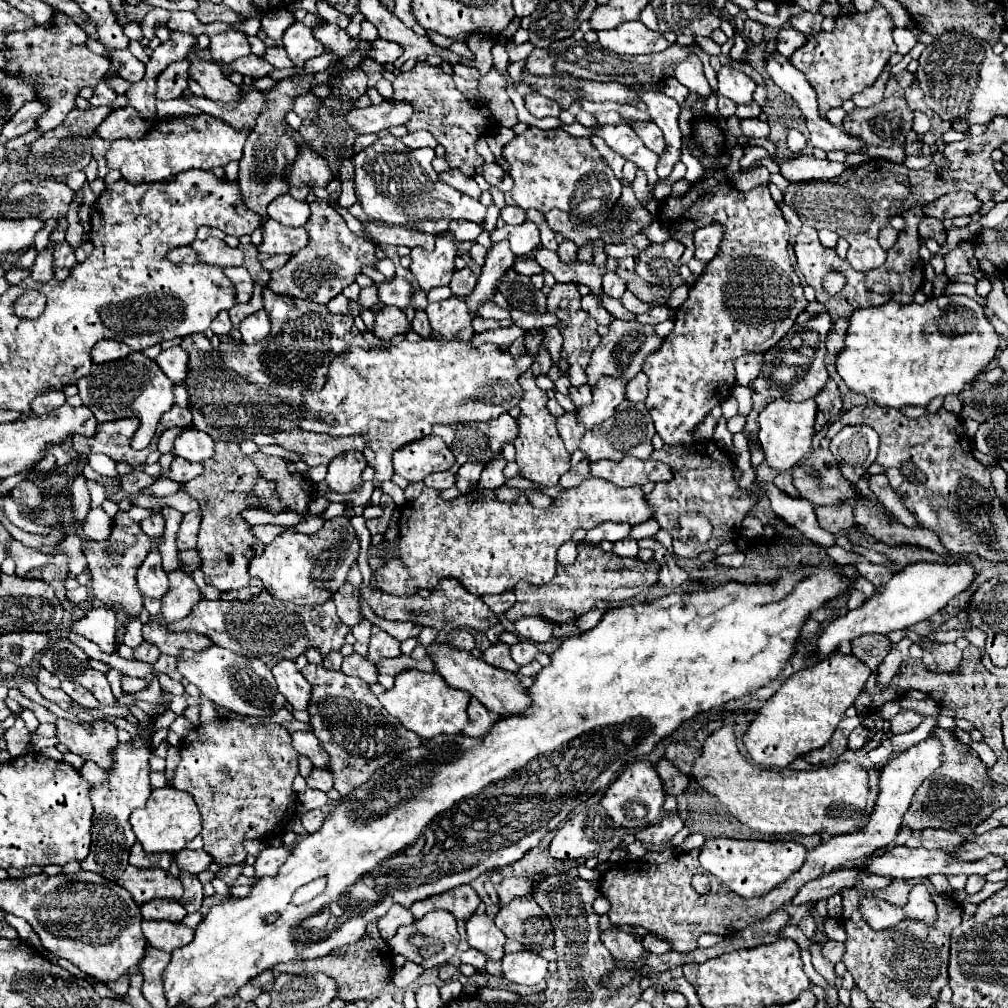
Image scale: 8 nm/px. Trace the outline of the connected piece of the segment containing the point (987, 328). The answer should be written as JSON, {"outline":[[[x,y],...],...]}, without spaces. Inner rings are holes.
{"outline":[[[941,295],[927,299],[923,305],[887,301],[879,307],[855,309],[849,317],[845,333],[845,349],[837,355],[835,367],[839,377],[853,393],[861,393],[881,407],[903,407],[903,405],[927,405],[937,395],[961,393],[979,373],[987,369],[999,347],[999,335],[985,317],[983,307],[965,295]]]}

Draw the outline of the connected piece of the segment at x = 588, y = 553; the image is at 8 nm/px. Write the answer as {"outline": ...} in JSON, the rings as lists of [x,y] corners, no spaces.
{"outline":[[[577,543],[577,559],[571,565],[559,565],[557,575],[553,581],[545,585],[533,585],[533,583],[517,583],[513,593],[517,597],[517,603],[513,609],[505,613],[507,621],[517,621],[519,617],[537,615],[545,617],[553,623],[565,623],[575,621],[583,613],[587,613],[595,601],[605,599],[611,603],[627,603],[635,595],[641,593],[643,587],[657,583],[659,577],[659,565],[657,561],[641,561],[641,559],[629,559],[629,557],[617,557],[613,553],[605,553],[599,547],[591,547],[585,543]]]}

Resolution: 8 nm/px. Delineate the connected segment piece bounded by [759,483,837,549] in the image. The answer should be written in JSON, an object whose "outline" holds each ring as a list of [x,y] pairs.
{"outline":[[[759,483],[759,487],[769,497],[773,511],[781,519],[785,519],[789,525],[797,527],[807,539],[811,539],[815,545],[825,547],[825,549],[835,545],[835,541],[837,541],[835,535],[831,535],[819,527],[811,501],[805,501],[801,497],[789,497],[785,491],[775,487],[773,483]]]}

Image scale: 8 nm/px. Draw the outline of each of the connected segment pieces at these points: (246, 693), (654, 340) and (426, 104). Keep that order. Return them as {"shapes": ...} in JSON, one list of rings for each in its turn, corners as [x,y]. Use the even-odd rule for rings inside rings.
{"shapes":[[[[211,645],[201,653],[181,653],[181,657],[177,657],[177,671],[189,679],[189,683],[197,685],[199,691],[217,707],[235,711],[239,715],[267,717],[285,705],[285,697],[277,691],[271,669],[257,657],[243,657],[229,649]]],[[[615,319],[609,325],[609,333],[605,337],[601,337],[601,343],[595,347],[589,369],[585,369],[587,385],[595,387],[599,377],[603,377],[603,375],[625,377],[625,381],[629,381],[631,377],[635,377],[641,371],[645,357],[651,355],[653,351],[657,351],[657,347],[661,347],[661,341],[663,339],[655,333],[655,329],[651,325],[641,325],[635,319],[631,319],[631,321]]],[[[415,63],[411,71],[397,71],[393,81],[393,97],[391,101],[409,101],[413,105],[413,117],[405,123],[407,131],[427,129],[445,149],[445,159],[450,168],[461,169],[465,175],[475,175],[475,169],[483,163],[483,157],[475,151],[475,143],[479,137],[489,135],[497,121],[487,107],[471,105],[465,95],[455,87],[453,79],[441,71],[441,67],[433,67],[429,63]],[[451,103],[451,113],[439,105]]]]}

